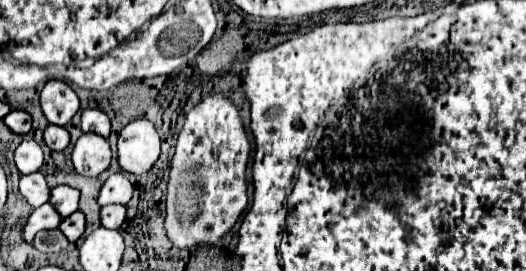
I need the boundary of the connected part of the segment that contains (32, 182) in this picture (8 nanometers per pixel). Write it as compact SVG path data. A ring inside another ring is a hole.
M34 171L30 175L22 175L20 179L20 193L26 197L26 201L32 207L40 207L50 199L50 189L46 185L46 177L40 171Z

